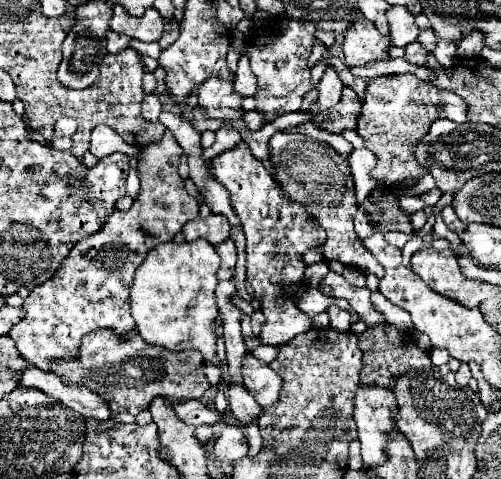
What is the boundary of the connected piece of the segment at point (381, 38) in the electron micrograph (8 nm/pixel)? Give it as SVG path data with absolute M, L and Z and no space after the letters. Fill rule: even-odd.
M356 19L344 33L342 51L346 65L366 65L370 61L390 59L388 49L388 37L366 19Z

